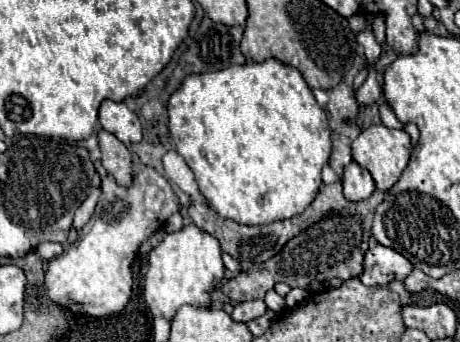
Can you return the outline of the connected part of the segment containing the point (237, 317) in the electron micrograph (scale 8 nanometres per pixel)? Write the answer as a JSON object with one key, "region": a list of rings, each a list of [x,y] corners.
{"region":[[[254,299],[254,301],[242,301],[234,307],[232,311],[232,319],[236,323],[248,323],[252,319],[258,319],[266,313],[266,305],[262,299]]]}

